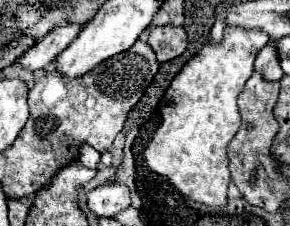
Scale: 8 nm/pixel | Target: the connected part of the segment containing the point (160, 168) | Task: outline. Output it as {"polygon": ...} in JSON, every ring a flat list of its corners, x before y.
{"polygon":[[225,26,223,40,219,44,211,40,203,44,173,78,157,108,161,122,143,150,143,160,151,172,165,176,175,186,188,207,194,208,194,203,227,204,227,184,231,180,227,146,241,126,237,96,253,74,257,52,267,42,269,36,263,30]]}

